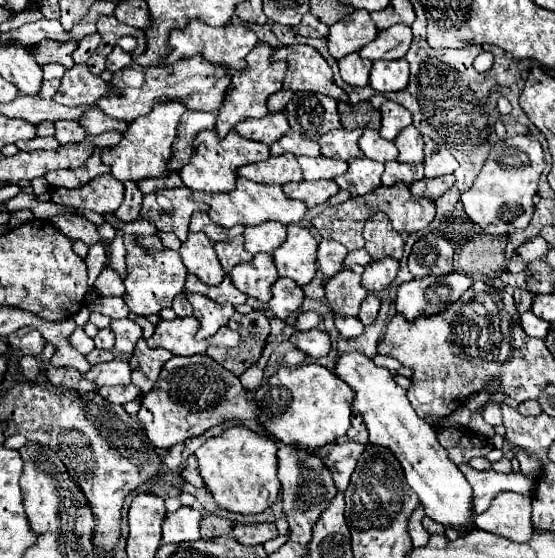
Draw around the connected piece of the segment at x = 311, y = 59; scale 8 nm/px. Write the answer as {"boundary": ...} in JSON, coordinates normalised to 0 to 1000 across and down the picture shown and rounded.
{"boundary":[[[519,81],[494,91],[494,109],[515,109],[512,159],[580,167],[605,181],[631,181],[627,170],[602,149],[598,124],[584,102],[559,81]]]}

